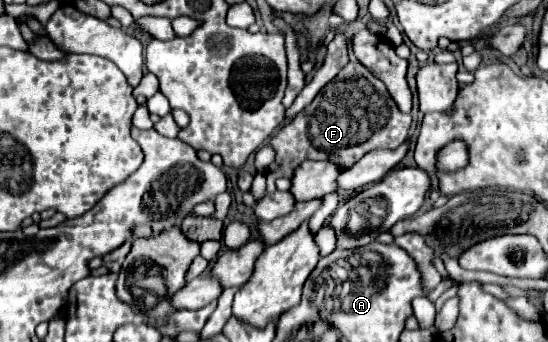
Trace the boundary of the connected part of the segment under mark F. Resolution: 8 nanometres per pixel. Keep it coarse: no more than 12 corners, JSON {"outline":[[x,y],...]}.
{"outline":[[358,60],[270,138],[268,192],[300,160],[356,164],[410,114]]}

